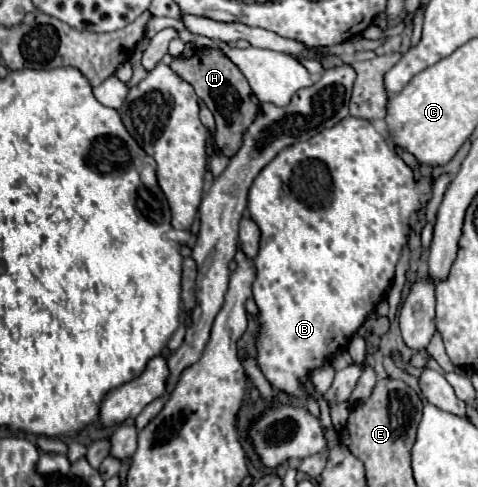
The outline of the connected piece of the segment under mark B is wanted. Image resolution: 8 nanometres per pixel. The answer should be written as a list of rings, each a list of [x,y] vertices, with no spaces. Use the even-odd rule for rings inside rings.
[[[344,118],[342,122],[338,122],[338,126],[332,126],[330,130],[322,130],[322,134],[316,134],[314,138],[306,140],[306,142],[296,142],[294,146],[284,148],[252,182],[250,186],[250,194],[248,194],[248,212],[252,216],[252,220],[260,226],[262,232],[262,240],[260,240],[260,252],[258,258],[254,260],[256,268],[258,268],[258,276],[254,280],[254,300],[260,308],[260,338],[258,338],[258,364],[262,374],[266,376],[266,380],[276,388],[276,390],[284,390],[290,396],[304,396],[306,394],[300,390],[300,382],[304,380],[304,386],[308,392],[312,390],[310,384],[310,374],[314,370],[318,370],[320,366],[328,364],[330,358],[336,352],[344,352],[348,348],[350,336],[362,326],[362,322],[368,318],[368,314],[378,306],[378,302],[382,300],[382,296],[386,294],[386,290],[390,290],[392,286],[392,278],[394,278],[394,268],[396,262],[400,258],[400,250],[402,246],[408,242],[408,236],[412,232],[410,224],[412,224],[412,216],[430,200],[432,196],[432,180],[430,176],[422,176],[420,182],[414,182],[412,170],[402,162],[402,158],[392,150],[392,146],[388,144],[388,140],[378,134],[374,130],[374,126],[370,126],[370,122],[362,122],[360,118]]]

